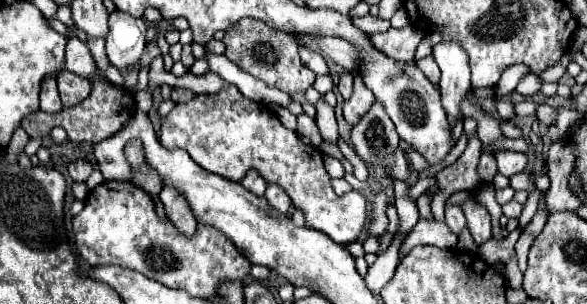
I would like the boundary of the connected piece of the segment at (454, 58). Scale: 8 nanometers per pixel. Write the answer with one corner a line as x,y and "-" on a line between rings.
440,41
434,45
434,59
442,71
438,89
442,93
442,105
452,119
462,119
460,101
470,91
470,63
466,51
462,51
460,43

